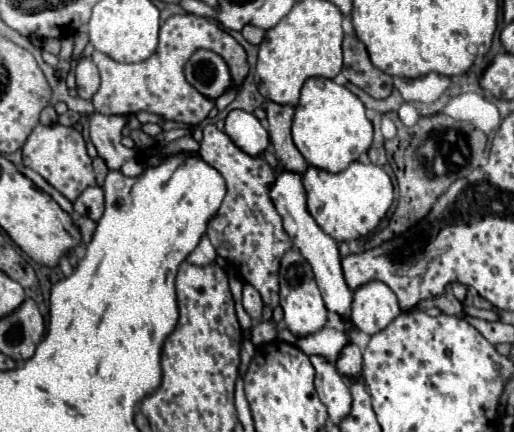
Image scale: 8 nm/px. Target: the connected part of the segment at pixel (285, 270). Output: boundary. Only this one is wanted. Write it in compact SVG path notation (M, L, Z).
M296 248L288 250L280 262L280 306L284 310L284 324L294 336L310 336L326 324L328 310L324 308L312 268Z

